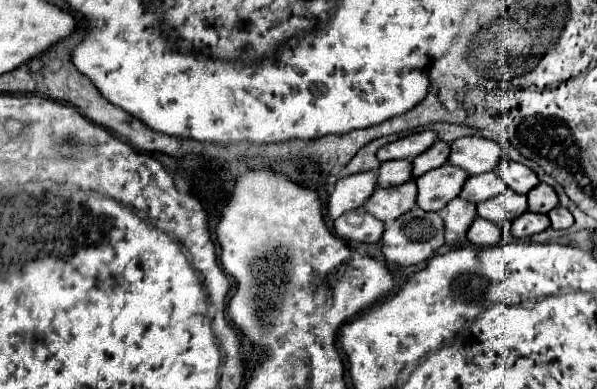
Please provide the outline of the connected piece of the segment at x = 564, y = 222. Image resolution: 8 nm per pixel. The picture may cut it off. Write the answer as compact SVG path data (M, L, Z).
M556 206L554 210L550 210L548 218L550 218L554 230L564 230L564 228L570 228L574 224L572 214L566 208L562 208L562 206Z

